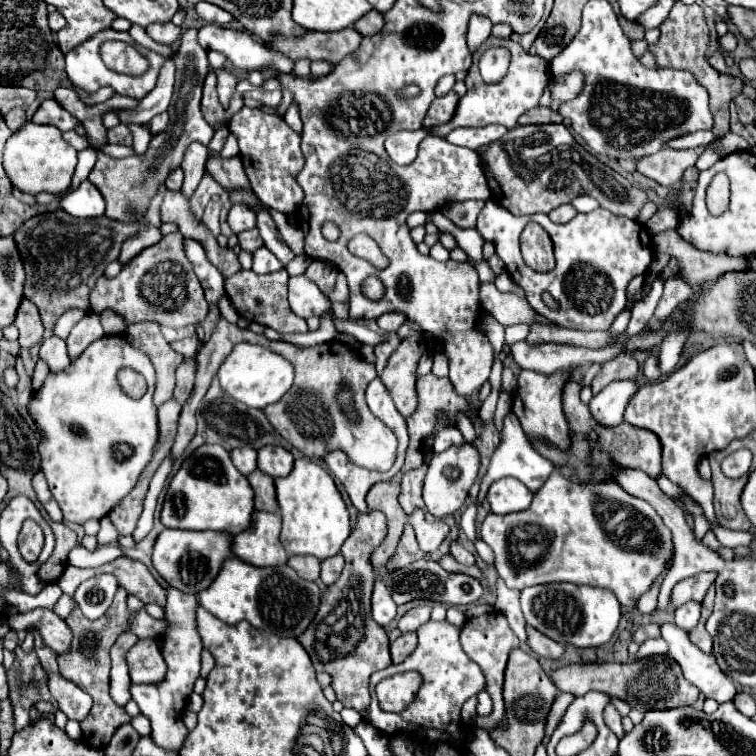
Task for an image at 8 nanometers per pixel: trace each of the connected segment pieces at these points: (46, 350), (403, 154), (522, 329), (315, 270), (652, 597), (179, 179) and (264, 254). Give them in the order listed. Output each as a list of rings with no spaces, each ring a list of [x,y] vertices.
[[[60,337],[44,339],[42,347],[40,347],[40,359],[44,359],[48,363],[52,373],[64,371],[70,365],[68,351],[66,351],[66,341],[62,341]]]
[[[421,128],[418,131],[398,131],[386,139],[386,151],[398,165],[408,165],[416,159],[418,145],[431,128]]]
[[[512,325],[506,329],[506,345],[512,345],[516,341],[524,341],[526,335],[530,333],[528,325]]]
[[[312,261],[304,275],[306,275],[308,279],[312,279],[312,281],[328,295],[328,293],[334,289],[338,269],[336,269],[334,265],[330,265],[330,263],[324,263],[324,261]]]
[[[664,575],[652,585],[652,589],[648,591],[648,593],[644,593],[642,597],[640,597],[640,601],[638,601],[638,609],[640,609],[640,613],[652,613],[654,609],[656,609],[656,599],[658,599],[658,589],[660,589],[660,583],[662,583],[662,579],[664,579]]]
[[[178,167],[171,171],[168,175],[165,186],[170,190],[179,190],[182,186],[184,179],[183,171],[181,167]]]
[[[260,247],[258,251],[254,251],[254,265],[252,265],[254,273],[266,275],[266,273],[274,273],[280,269],[282,269],[282,263],[276,259],[272,251],[268,251],[266,247]]]

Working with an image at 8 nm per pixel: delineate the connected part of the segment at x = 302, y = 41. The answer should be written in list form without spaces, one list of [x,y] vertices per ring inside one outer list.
[[[348,27],[342,31],[334,31],[334,33],[308,31],[298,39],[276,35],[274,45],[270,45],[270,47],[286,53],[294,61],[306,57],[310,61],[322,59],[322,61],[336,65],[346,55],[354,53],[358,49],[360,41],[362,41],[362,35],[356,29]]]

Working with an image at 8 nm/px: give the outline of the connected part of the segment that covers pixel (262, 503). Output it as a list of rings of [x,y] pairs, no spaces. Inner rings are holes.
[[[254,471],[254,475],[248,477],[250,485],[254,487],[254,501],[256,501],[256,509],[258,511],[270,511],[270,513],[278,513],[278,501],[276,501],[276,487],[274,487],[274,479],[262,471]]]

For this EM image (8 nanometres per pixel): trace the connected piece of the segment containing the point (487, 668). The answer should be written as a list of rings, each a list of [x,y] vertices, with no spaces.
[[[492,611],[492,613],[484,613],[484,615],[478,615],[478,617],[472,617],[466,619],[460,632],[460,642],[466,655],[476,661],[486,677],[486,691],[488,695],[492,697],[494,701],[494,711],[492,715],[488,717],[478,717],[476,719],[476,725],[478,727],[484,727],[484,729],[494,729],[500,719],[504,717],[504,699],[502,699],[502,681],[504,681],[504,669],[506,669],[506,661],[508,661],[508,655],[512,649],[518,649],[520,647],[520,641],[518,637],[512,633],[512,629],[508,627],[508,621],[506,621],[506,615],[500,613],[500,611]]]

